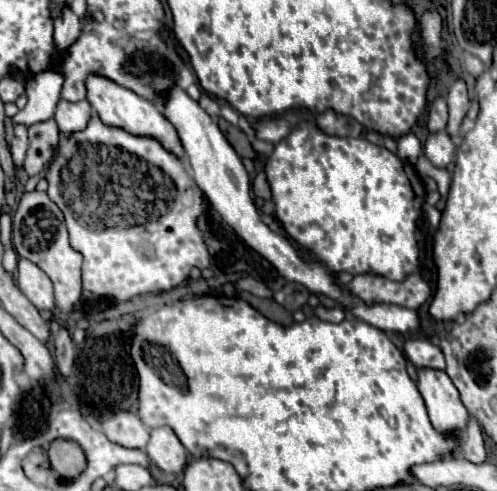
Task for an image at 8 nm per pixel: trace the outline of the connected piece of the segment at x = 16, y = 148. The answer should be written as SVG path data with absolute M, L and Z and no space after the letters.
M14 123L14 137L10 143L10 151L12 151L12 159L16 169L22 169L24 157L26 157L26 149L28 149L28 135L26 135L26 127L22 123Z

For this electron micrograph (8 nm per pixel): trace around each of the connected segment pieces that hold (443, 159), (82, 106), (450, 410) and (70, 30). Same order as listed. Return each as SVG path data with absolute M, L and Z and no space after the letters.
M446 131L432 133L424 145L424 153L434 167L444 169L454 159L454 143Z
M62 99L56 107L54 119L64 135L82 131L90 121L90 103L86 99L78 101L78 103L70 103L70 101Z
M420 369L418 391L426 403L430 423L440 433L464 431L470 421L468 409L462 405L458 389L444 371Z
M66 5L60 15L54 19L54 41L58 49L66 49L68 45L72 45L72 41L78 39L80 35L80 19L78 15Z

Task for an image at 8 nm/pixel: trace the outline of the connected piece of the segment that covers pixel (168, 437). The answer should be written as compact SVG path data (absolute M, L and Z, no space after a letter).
M158 427L150 431L146 453L166 473L180 473L188 463L188 451L178 441L176 433L168 427Z

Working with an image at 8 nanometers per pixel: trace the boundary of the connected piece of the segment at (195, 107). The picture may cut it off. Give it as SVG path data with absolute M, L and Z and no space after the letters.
M172 87L168 97L166 97L166 105L162 107L162 113L176 127L176 131L180 135L180 141L184 145L186 157L190 161L190 167L194 171L194 181L206 193L210 205L222 215L222 219L254 251L258 251L264 259L268 259L288 281L302 283L312 293L322 293L322 295L328 295L328 297L336 299L338 303L348 307L354 317L358 317L360 321L364 321L364 323L368 323L372 327L378 327L382 331L388 331L388 333L406 333L406 331L414 331L414 329L420 327L420 319L418 319L416 311L412 311L412 309L396 307L396 305L384 305L384 303L382 305L364 305L360 299L356 299L350 293L346 293L344 289L340 289L336 285L336 281L334 281L334 275L322 263L306 265L298 257L296 249L292 247L292 243L284 235L272 233L260 221L258 209L256 209L256 205L254 205L254 201L250 197L250 179L248 179L248 173L246 173L240 157L236 155L232 145L222 135L222 131L218 129L216 121L192 97L188 97L188 93L184 93L180 87Z

